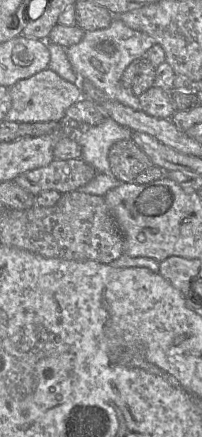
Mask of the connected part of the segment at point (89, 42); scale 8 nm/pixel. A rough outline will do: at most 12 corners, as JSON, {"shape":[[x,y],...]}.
{"shape":[[118,17],[68,48],[45,41],[48,68],[87,79],[110,99],[141,110],[122,85],[128,65],[156,43]]}

